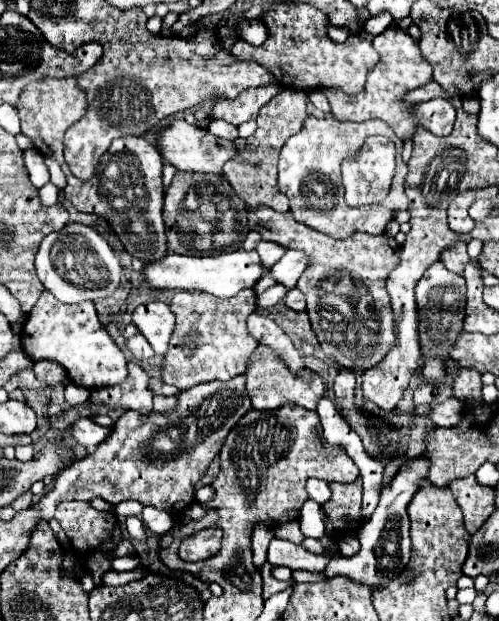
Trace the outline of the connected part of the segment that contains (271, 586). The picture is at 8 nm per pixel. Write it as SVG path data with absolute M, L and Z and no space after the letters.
M265 562L265 564L263 564L263 568L261 568L261 576L263 578L262 596L264 601L266 601L271 595L284 590L289 586L289 584L293 583L293 580L279 581L273 578L273 576L269 574L269 572L271 572L271 568L273 568L273 566L271 566L269 562Z

